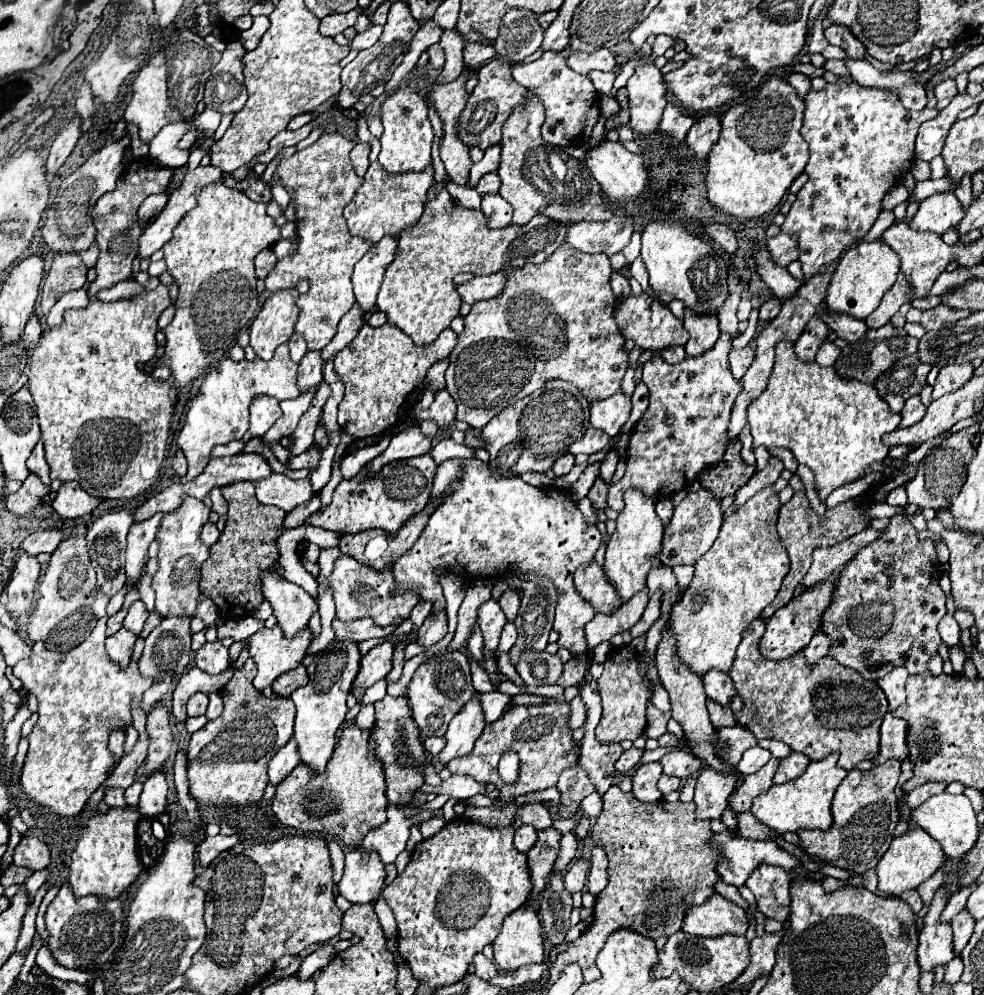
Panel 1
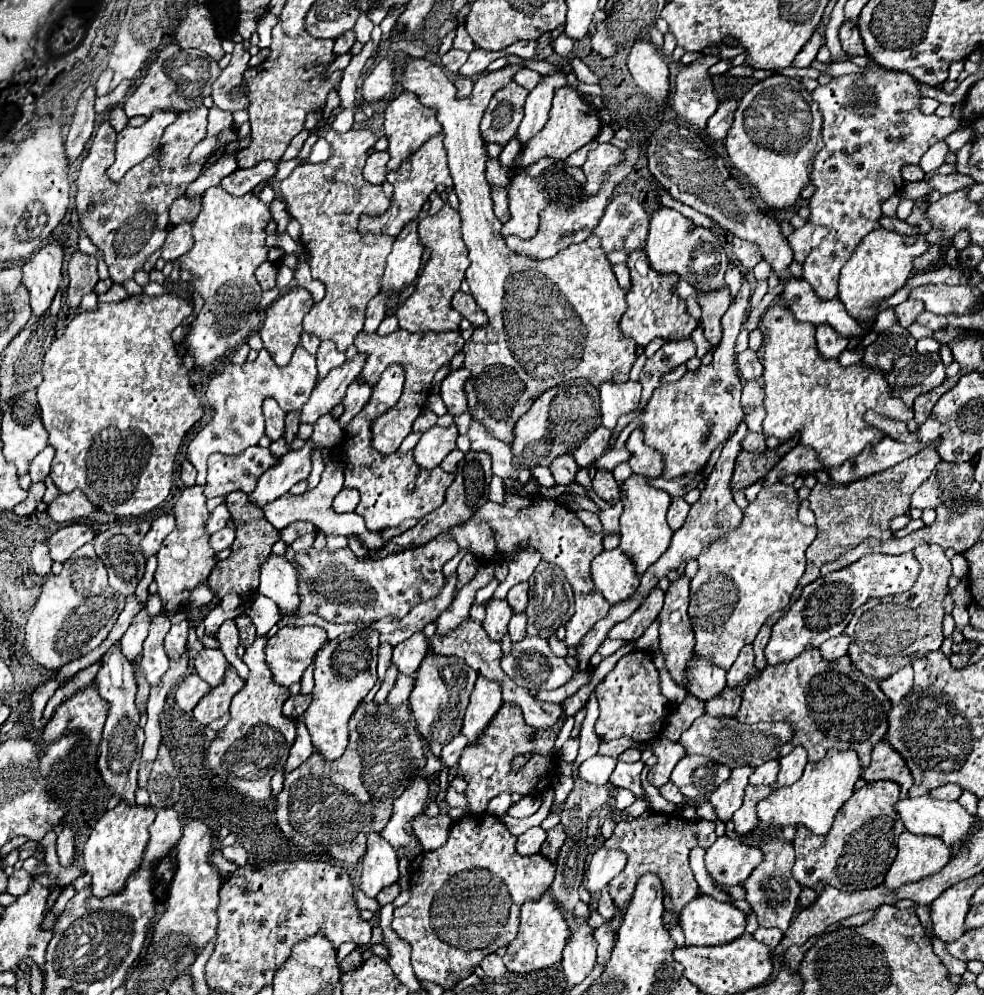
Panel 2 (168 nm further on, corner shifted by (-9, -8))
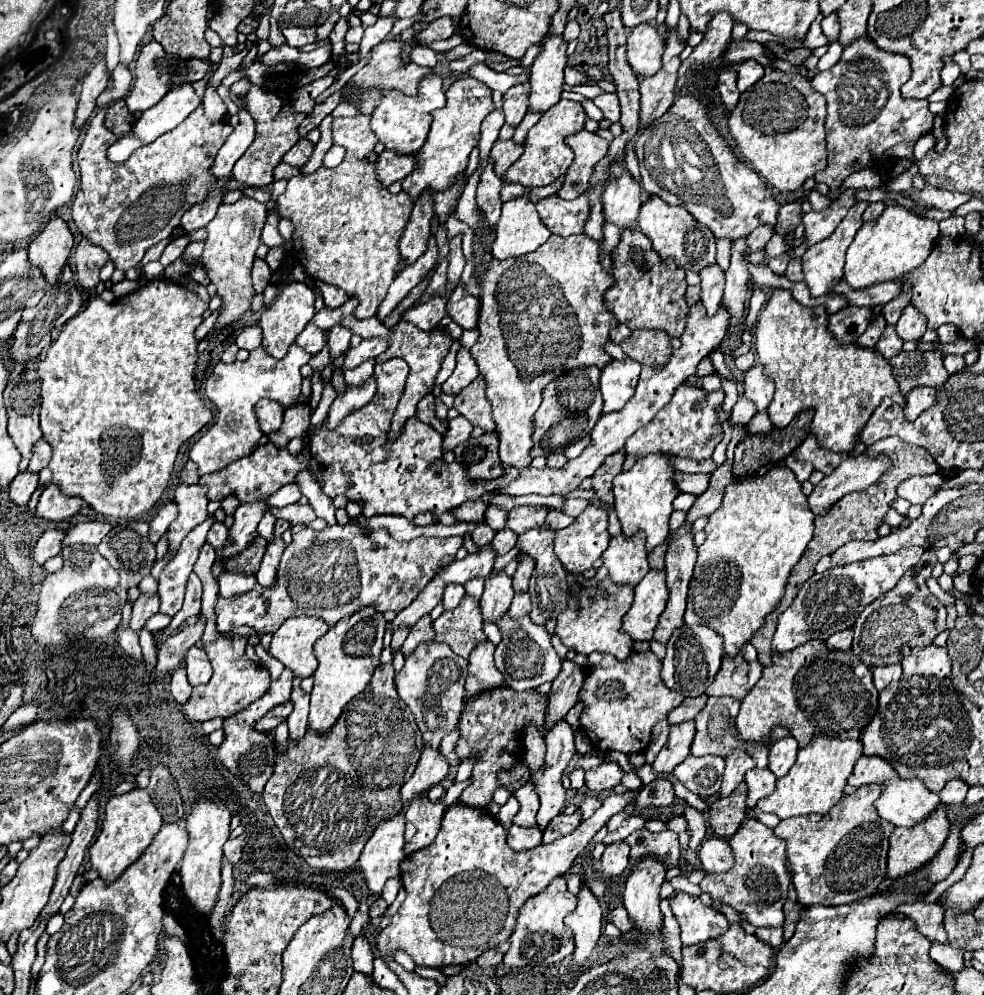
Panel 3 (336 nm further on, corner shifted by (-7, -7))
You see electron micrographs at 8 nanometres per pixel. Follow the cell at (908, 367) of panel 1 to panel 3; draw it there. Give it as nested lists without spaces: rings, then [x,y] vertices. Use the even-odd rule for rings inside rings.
[[[901,351],[889,359],[893,377],[897,379],[901,393],[909,393],[913,387],[941,387],[949,373],[943,367],[943,355],[939,351]]]

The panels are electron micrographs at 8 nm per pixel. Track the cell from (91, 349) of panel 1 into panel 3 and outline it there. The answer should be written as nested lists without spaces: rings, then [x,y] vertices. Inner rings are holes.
[[[157,279],[149,281],[147,285],[141,285],[135,293],[125,295],[113,303],[105,303],[101,297],[91,299],[85,309],[79,311],[73,319],[67,321],[63,331],[59,333],[59,339],[51,343],[47,351],[47,359],[39,363],[39,375],[41,375],[41,429],[43,429],[43,439],[51,445],[51,461],[49,469],[53,471],[53,483],[61,487],[63,493],[67,495],[79,495],[87,501],[87,505],[109,517],[121,517],[121,519],[135,519],[143,513],[147,513],[163,495],[171,473],[173,473],[173,463],[177,459],[179,447],[183,441],[191,439],[197,431],[201,431],[209,421],[211,421],[211,411],[205,407],[205,403],[199,399],[195,391],[195,379],[193,379],[193,369],[197,363],[197,339],[195,339],[195,329],[203,321],[203,313],[207,309],[207,303],[203,303],[197,295],[195,289],[189,289],[177,281],[171,279]]]

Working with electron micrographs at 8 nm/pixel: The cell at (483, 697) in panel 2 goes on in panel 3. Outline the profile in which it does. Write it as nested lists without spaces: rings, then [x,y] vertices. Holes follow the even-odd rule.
[[[485,641],[479,643],[471,655],[469,655],[469,667],[467,667],[467,683],[465,683],[465,699],[473,697],[475,693],[481,691],[489,691],[493,687],[503,685],[503,675],[499,673],[499,669],[495,667],[493,661],[493,651],[495,645]]]

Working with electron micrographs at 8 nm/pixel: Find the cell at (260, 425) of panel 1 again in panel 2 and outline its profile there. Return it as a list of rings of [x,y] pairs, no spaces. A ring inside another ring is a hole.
[[[267,398],[263,402],[263,414],[265,414],[265,436],[271,440],[279,440],[285,430],[285,412],[279,408],[279,404],[273,398]]]

